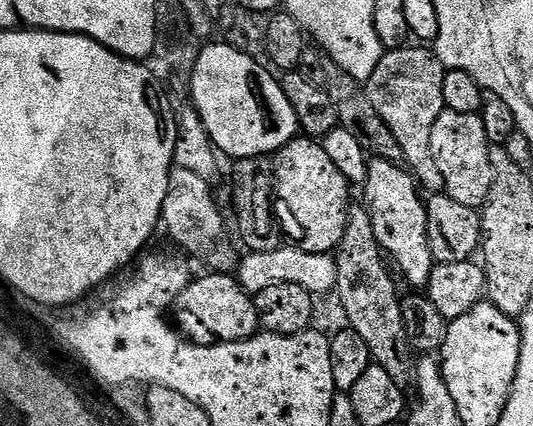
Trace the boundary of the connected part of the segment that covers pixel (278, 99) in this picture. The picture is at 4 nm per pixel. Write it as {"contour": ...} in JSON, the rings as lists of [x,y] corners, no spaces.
{"contour":[[[224,41],[209,44],[194,57],[191,78],[192,107],[196,109],[201,122],[209,134],[208,141],[215,146],[216,151],[237,161],[245,158],[260,158],[272,156],[283,149],[288,142],[298,137],[299,127],[295,108],[291,108],[291,100],[287,100],[287,92],[283,92],[280,81],[272,78],[261,67],[258,59],[241,54]]]}

